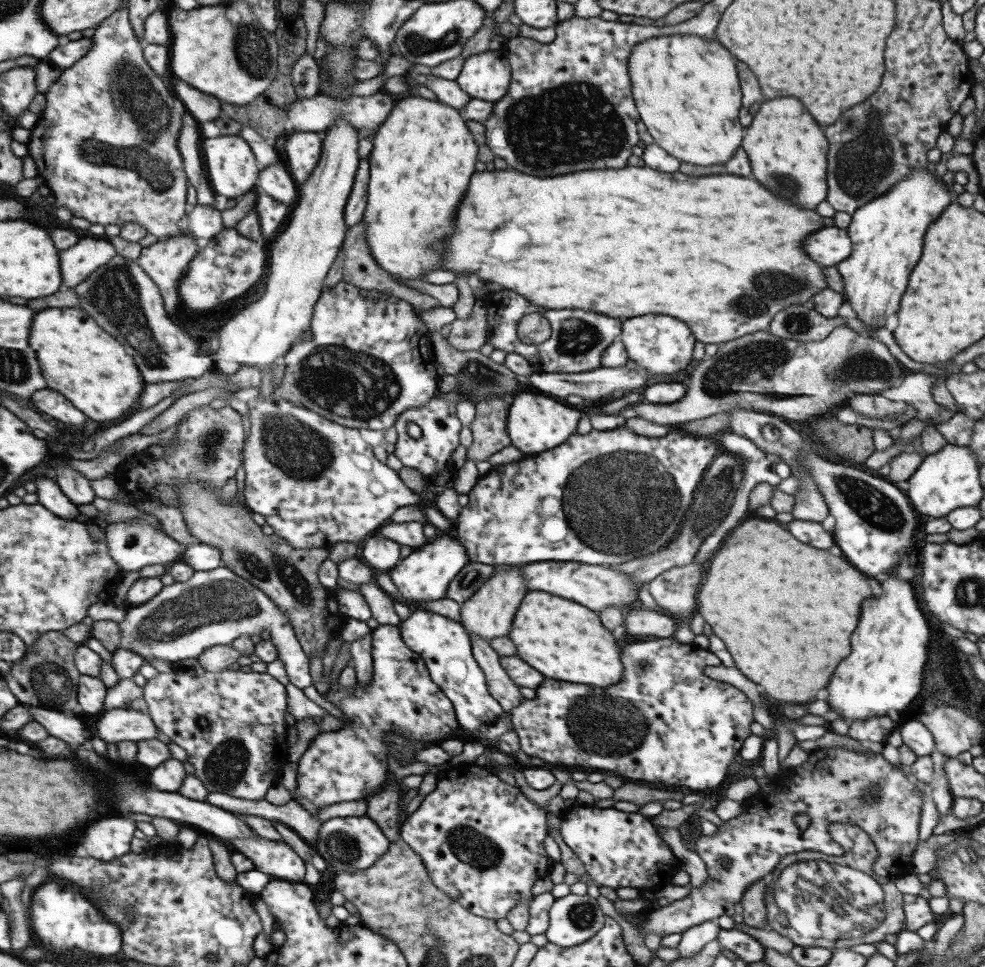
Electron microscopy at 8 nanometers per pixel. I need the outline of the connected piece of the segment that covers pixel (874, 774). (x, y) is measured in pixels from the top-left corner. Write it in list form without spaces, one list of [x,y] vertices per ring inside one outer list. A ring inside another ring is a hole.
[[[840,747],[814,748],[809,749],[805,762],[789,767],[787,770],[781,770],[771,779],[773,787],[771,792],[758,790],[751,798],[741,802],[741,815],[719,825],[714,835],[699,837],[695,843],[694,852],[705,864],[705,872],[707,872],[705,882],[699,885],[699,888],[691,887],[685,897],[644,914],[644,919],[639,923],[641,929],[638,929],[641,934],[653,933],[661,937],[674,932],[681,934],[684,930],[708,919],[716,920],[721,914],[731,915],[733,906],[739,902],[745,889],[752,882],[769,874],[785,855],[813,851],[827,856],[841,856],[843,849],[831,839],[827,831],[827,826],[833,822],[850,822],[871,836],[878,852],[873,864],[875,874],[893,880],[908,873],[911,854],[918,842],[917,828],[919,828],[922,792],[915,785],[916,780],[896,768],[889,756],[884,757],[880,753],[863,753]],[[871,786],[875,788],[875,798],[871,802],[865,802],[863,792]],[[800,814],[805,814],[811,819],[803,831],[797,829],[793,823],[793,817]]]

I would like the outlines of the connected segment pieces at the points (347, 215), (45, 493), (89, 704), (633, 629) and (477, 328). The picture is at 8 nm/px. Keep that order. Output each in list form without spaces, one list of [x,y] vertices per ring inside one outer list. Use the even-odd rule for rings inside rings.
[[[361,157],[353,180],[347,202],[344,206],[344,223],[346,228],[357,224],[363,216],[367,200],[367,182],[369,179],[368,159]]]
[[[35,478],[35,486],[37,486],[37,502],[41,506],[45,506],[55,516],[63,520],[76,521],[77,506],[75,506],[58,487],[54,480],[49,478]]]
[[[79,675],[76,686],[76,710],[81,714],[97,715],[103,708],[106,688],[101,680],[91,675]]]
[[[633,609],[625,616],[625,630],[633,639],[669,638],[676,625],[669,614],[658,610]]]
[[[475,300],[470,314],[467,320],[456,319],[449,324],[446,339],[455,350],[477,351],[486,342],[486,312],[479,300]]]

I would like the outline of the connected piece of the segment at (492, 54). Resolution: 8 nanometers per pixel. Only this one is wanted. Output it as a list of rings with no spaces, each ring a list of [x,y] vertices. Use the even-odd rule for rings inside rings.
[[[487,50],[469,56],[454,81],[470,98],[495,103],[510,85],[509,63],[502,50]]]

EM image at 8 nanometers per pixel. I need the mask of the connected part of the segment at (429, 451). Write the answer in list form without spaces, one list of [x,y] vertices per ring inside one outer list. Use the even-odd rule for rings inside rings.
[[[440,393],[435,395],[423,406],[408,408],[397,416],[394,422],[397,441],[389,448],[389,451],[401,461],[402,466],[418,470],[427,479],[432,478],[441,470],[457,470],[449,456],[459,446],[458,434],[462,426],[456,417],[456,405],[441,399],[439,395]],[[407,422],[414,422],[419,426],[421,432],[419,438],[413,439],[407,435],[405,431]]]

